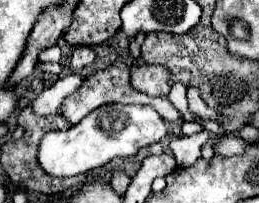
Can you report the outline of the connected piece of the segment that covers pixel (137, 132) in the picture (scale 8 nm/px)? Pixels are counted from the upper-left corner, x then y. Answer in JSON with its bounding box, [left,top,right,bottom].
[37,104,167,176]

